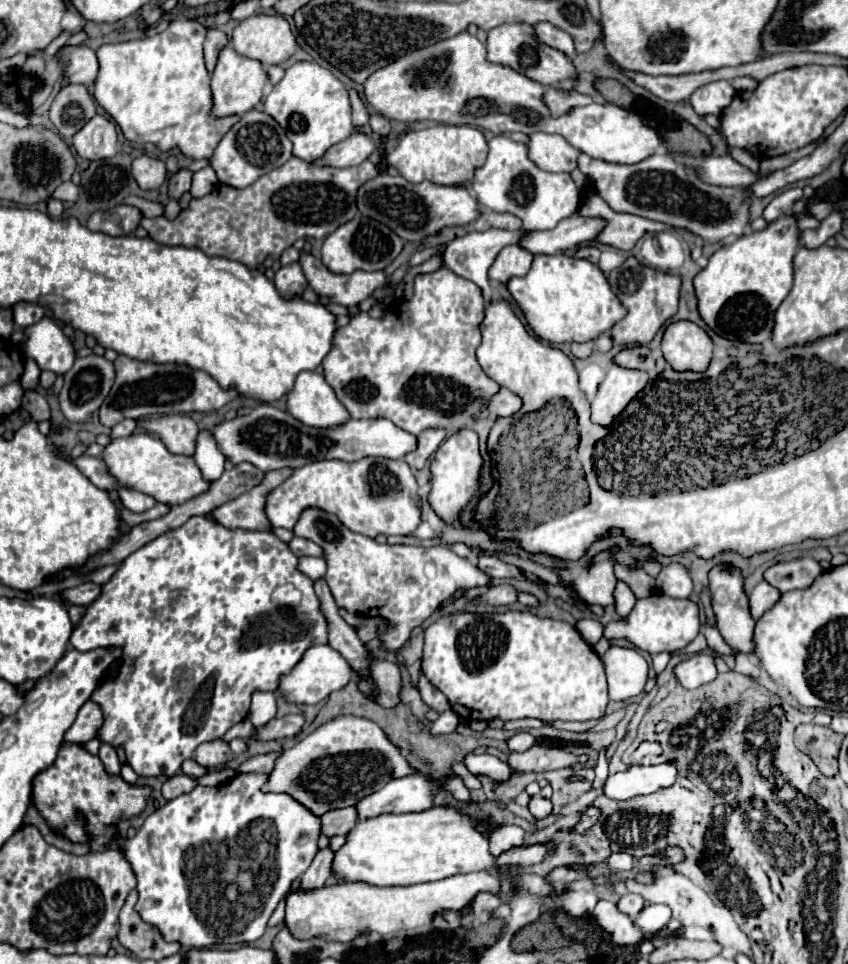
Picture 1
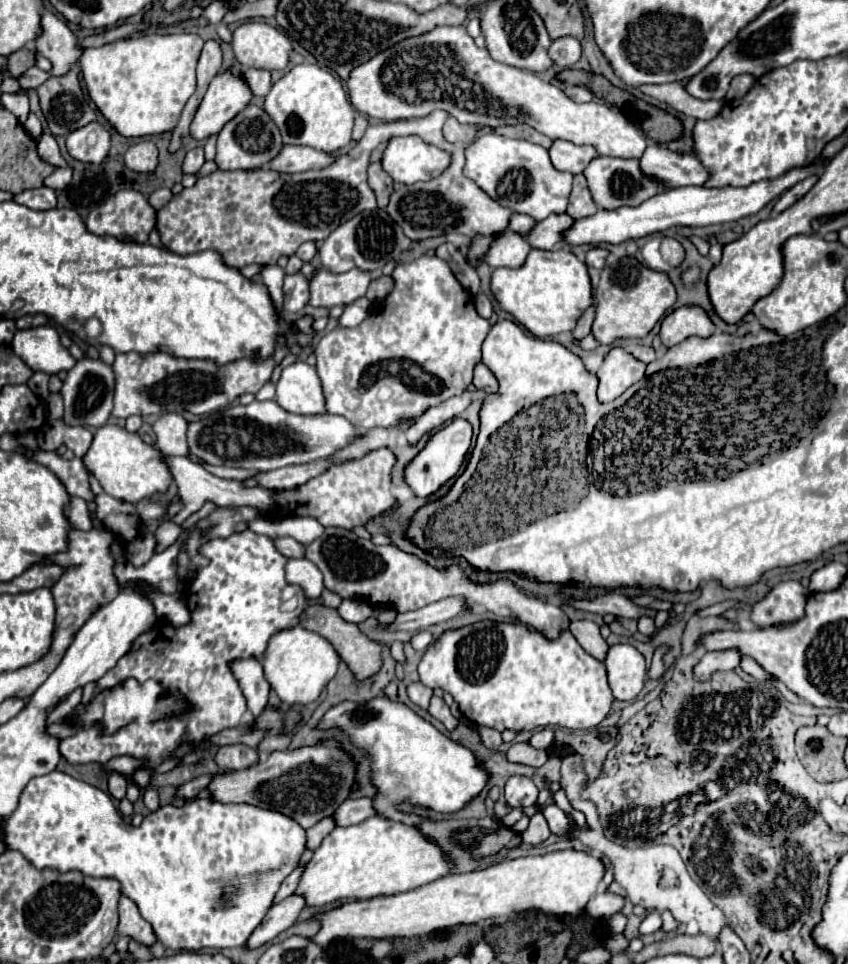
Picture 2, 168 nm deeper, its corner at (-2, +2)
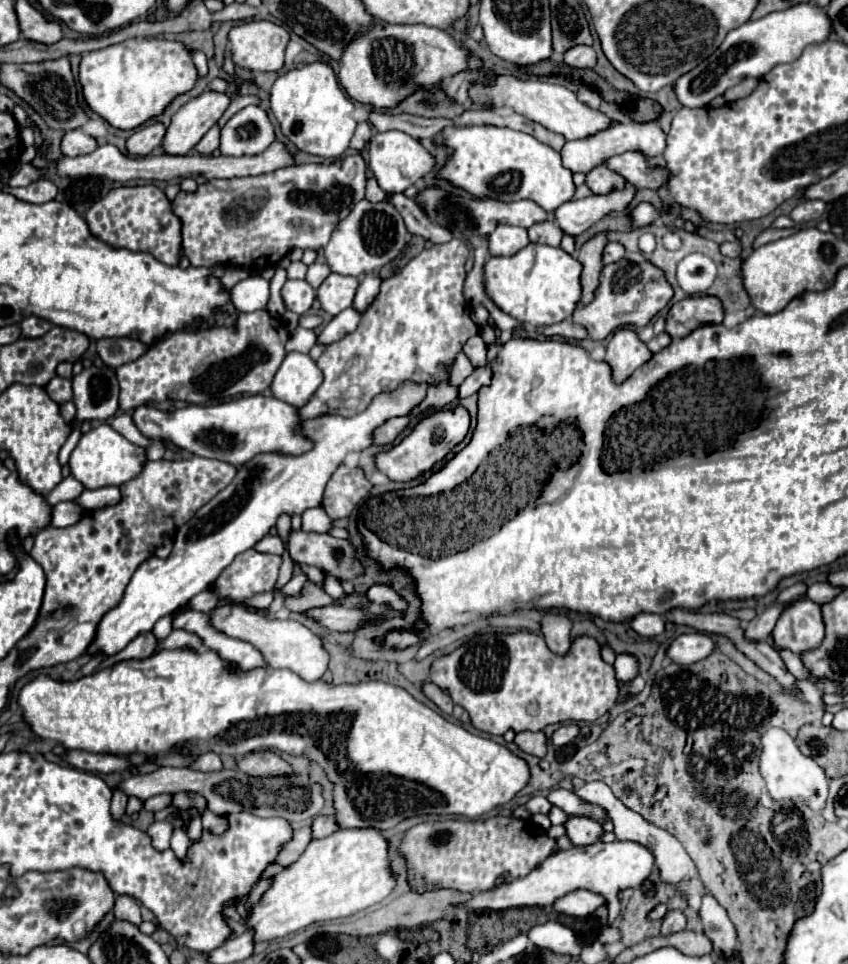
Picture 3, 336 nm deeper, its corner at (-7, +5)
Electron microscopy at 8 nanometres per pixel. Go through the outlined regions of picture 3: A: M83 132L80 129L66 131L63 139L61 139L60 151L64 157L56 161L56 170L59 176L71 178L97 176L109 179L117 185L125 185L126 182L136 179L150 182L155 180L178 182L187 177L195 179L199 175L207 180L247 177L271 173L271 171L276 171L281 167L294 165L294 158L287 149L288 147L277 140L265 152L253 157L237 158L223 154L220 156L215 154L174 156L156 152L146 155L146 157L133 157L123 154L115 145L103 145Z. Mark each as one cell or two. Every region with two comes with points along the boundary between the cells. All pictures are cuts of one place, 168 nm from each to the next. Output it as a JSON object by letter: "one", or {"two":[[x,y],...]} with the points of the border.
{"A":{"two":[[99,143],[91,152],[64,157]]}}

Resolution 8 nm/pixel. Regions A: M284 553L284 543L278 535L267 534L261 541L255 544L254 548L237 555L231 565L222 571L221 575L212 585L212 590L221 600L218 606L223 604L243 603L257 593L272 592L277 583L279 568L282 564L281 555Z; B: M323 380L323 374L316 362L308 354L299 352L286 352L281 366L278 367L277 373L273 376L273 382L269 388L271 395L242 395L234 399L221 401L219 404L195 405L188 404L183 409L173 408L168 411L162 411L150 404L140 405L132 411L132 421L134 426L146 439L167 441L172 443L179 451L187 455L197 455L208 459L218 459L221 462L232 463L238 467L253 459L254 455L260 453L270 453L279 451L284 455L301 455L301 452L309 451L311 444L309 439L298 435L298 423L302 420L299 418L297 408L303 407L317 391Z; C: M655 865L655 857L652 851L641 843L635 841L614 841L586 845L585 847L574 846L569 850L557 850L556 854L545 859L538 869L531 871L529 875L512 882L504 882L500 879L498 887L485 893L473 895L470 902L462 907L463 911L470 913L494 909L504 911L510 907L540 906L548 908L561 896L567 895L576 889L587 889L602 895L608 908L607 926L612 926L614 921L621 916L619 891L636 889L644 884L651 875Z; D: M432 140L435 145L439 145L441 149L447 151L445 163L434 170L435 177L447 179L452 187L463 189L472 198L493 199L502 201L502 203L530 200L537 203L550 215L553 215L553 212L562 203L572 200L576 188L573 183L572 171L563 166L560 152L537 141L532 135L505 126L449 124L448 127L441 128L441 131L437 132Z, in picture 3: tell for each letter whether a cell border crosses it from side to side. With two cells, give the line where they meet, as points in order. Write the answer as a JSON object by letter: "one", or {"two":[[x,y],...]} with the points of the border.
{"A":{"two":[[254,547],[259,552],[273,553],[280,556]]},"B":{"two":[[271,395],[292,404],[296,408]]},"C":"one","D":"one"}

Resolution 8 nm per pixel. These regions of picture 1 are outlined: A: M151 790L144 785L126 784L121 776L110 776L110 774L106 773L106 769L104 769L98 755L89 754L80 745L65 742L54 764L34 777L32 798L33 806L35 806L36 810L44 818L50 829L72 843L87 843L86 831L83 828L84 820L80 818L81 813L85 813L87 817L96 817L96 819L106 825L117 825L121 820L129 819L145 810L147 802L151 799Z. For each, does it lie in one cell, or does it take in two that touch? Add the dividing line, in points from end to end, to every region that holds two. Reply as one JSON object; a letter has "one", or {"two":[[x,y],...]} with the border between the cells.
{"A":"one"}

